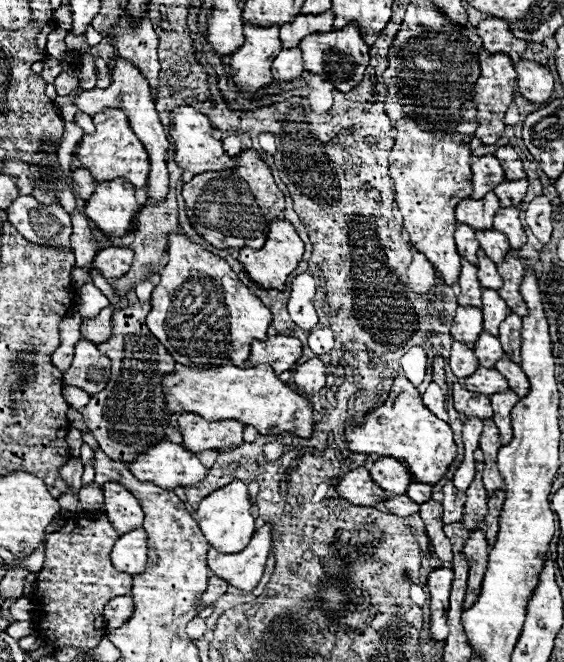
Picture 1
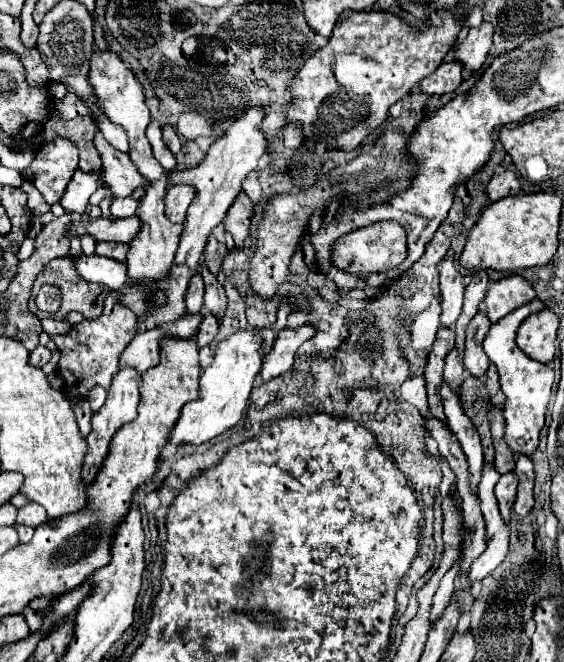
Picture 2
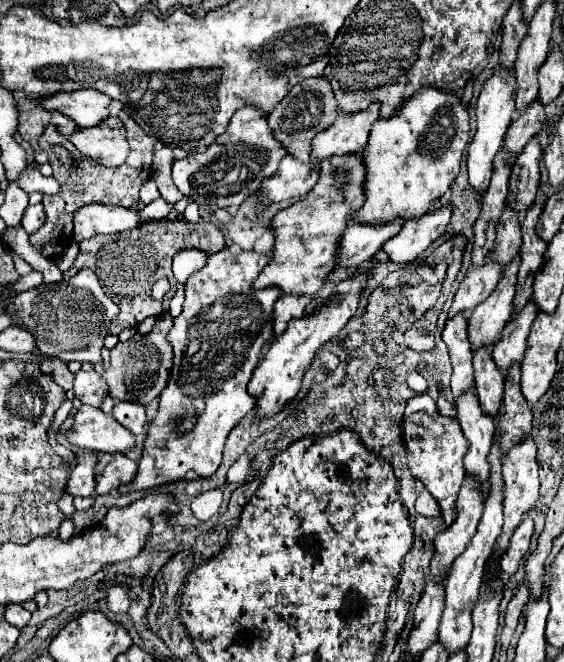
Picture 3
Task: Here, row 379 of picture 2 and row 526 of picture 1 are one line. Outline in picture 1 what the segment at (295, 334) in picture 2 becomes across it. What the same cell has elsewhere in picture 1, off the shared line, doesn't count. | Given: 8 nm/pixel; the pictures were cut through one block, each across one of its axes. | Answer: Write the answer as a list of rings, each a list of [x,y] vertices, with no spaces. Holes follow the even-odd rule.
[[[272,524],[260,526],[250,544],[236,554],[222,554],[216,548],[210,546],[208,550],[208,566],[212,572],[224,580],[228,580],[230,586],[236,586],[244,592],[250,592],[256,588],[256,584],[262,578],[266,560],[274,546],[274,532]]]

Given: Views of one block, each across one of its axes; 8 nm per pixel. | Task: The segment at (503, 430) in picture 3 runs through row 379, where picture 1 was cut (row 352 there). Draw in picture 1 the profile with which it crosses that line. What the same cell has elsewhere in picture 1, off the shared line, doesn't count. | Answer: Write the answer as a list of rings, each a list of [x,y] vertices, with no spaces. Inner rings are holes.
[[[514,312],[506,316],[506,320],[500,324],[500,342],[510,360],[520,364],[520,330],[522,330],[522,318]]]

